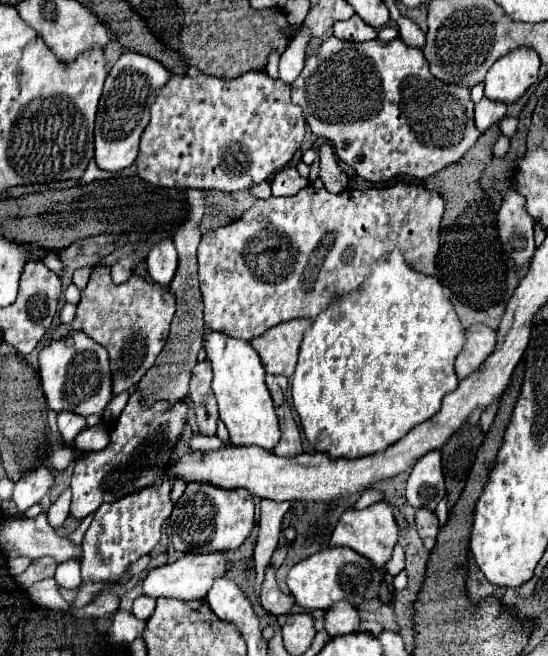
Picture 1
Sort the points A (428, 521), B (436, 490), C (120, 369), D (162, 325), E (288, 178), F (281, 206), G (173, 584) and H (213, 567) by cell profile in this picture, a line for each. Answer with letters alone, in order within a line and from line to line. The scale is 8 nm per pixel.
A
B
C D
E
F
G H

